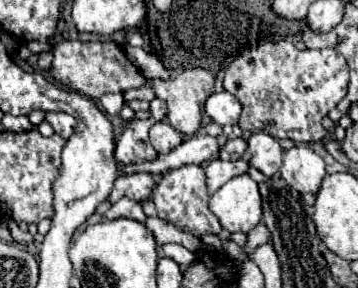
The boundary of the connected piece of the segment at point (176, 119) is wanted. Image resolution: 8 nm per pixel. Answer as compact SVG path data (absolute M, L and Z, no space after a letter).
M202 67L186 69L180 77L156 79L156 97L168 103L170 125L186 135L192 135L200 129L202 105L208 95L214 93L214 73Z

